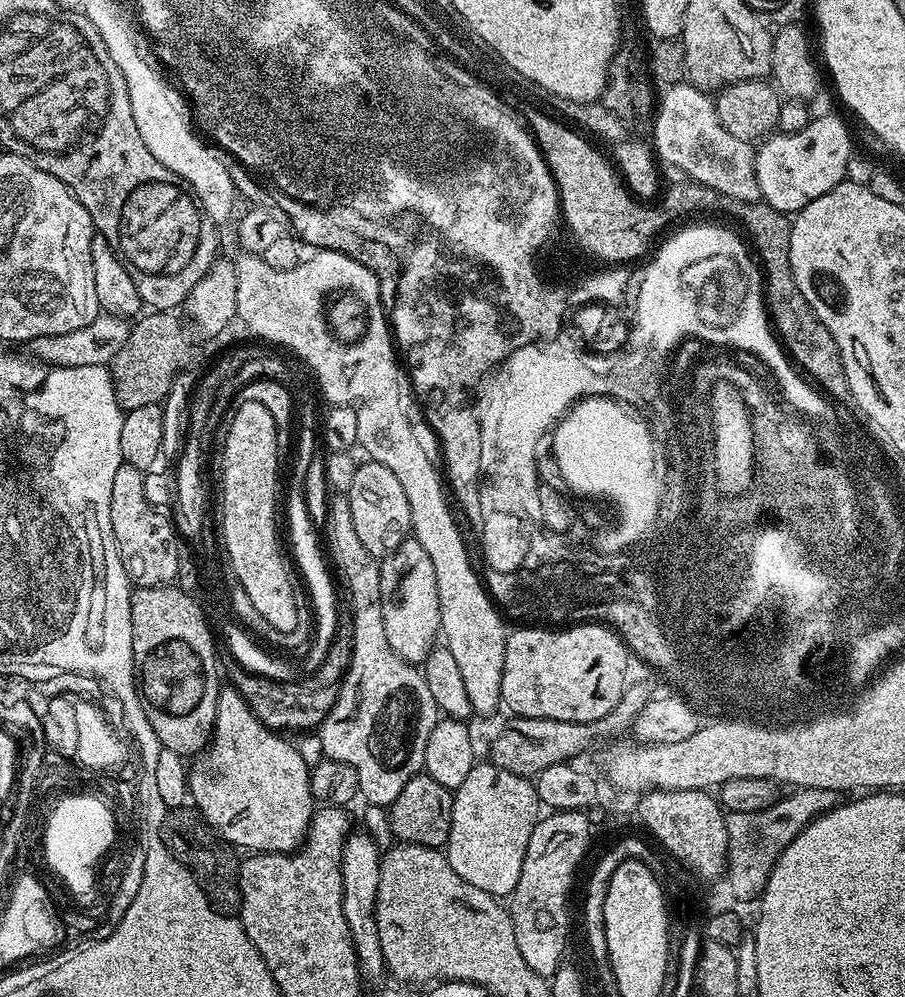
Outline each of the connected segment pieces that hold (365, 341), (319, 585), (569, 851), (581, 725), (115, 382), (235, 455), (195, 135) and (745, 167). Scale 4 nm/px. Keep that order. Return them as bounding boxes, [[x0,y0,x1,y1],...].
[[235,251,508,713],[288,475,336,674],[510,811,594,978],[490,684,653,778],[110,310,194,412],[222,402,300,633],[126,68,237,221],[654,83,760,202]]

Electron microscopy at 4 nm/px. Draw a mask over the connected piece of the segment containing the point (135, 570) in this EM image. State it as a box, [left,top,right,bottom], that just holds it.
[110,463,182,588]

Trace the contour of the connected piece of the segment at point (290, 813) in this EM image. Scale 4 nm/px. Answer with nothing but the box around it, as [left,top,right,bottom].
[187,686,314,854]

